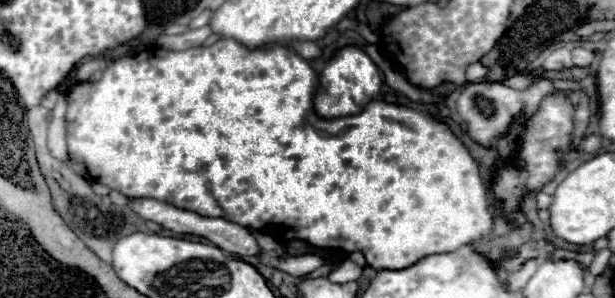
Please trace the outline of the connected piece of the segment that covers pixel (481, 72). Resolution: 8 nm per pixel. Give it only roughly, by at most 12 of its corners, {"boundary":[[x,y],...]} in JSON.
{"boundary":[[475,62],[467,68],[469,82],[481,82],[489,70]]}

